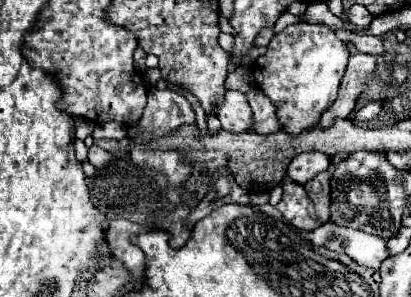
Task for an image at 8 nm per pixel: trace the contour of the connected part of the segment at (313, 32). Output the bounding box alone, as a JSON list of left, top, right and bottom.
[254,23,350,133]

